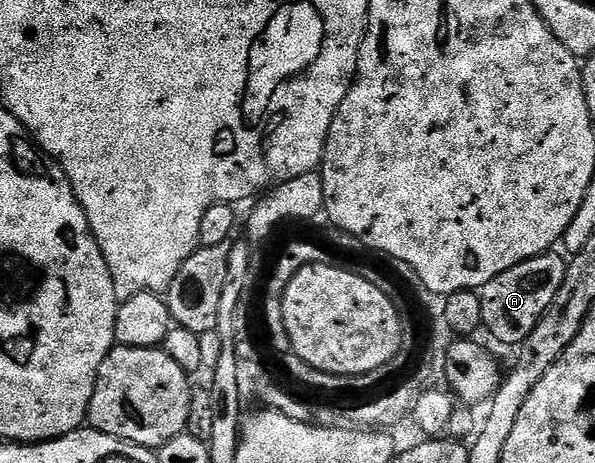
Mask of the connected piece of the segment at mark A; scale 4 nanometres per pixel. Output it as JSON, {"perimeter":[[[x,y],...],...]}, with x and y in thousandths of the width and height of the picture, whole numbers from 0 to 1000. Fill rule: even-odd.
{"perimeter":[[[924,540],[909,553],[881,562],[872,575],[859,575],[859,583],[839,592],[839,600],[825,600],[825,609],[805,626],[813,715],[822,715],[839,741],[874,747],[931,652],[948,609],[953,572],[951,555],[938,544]]]}

